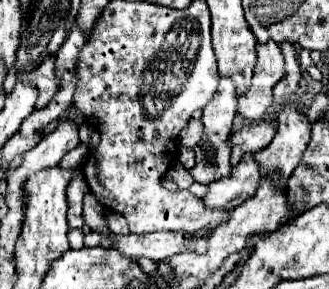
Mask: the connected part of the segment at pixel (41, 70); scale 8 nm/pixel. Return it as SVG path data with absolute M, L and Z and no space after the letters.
M49 56L39 68L31 70L31 72L25 72L23 74L23 82L29 82L33 84L37 90L39 90L39 98L35 102L35 108L41 110L49 104L51 96L57 92L57 86L59 86L59 80L55 80L55 72L53 72L53 62L55 58Z

